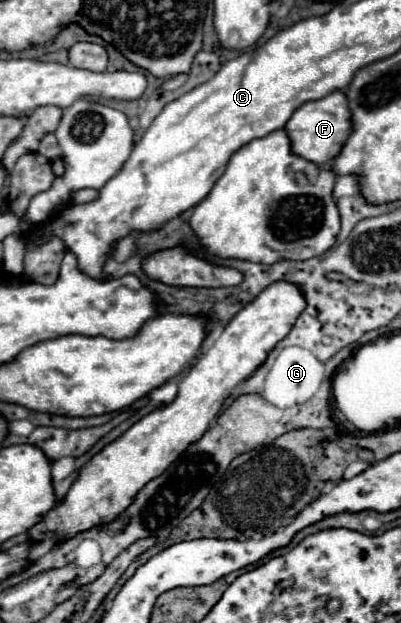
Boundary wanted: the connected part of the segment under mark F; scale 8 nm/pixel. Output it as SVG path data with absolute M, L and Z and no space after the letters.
M333 92L321 100L305 102L301 108L293 112L289 122L285 124L285 132L291 142L291 152L295 156L301 156L317 166L327 166L341 150L343 142L347 140L347 134L351 132L351 112L347 108L347 98L343 92Z

